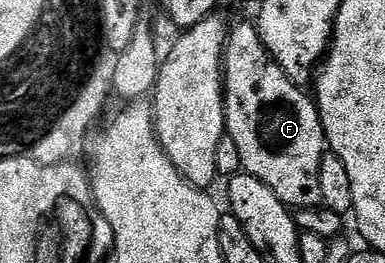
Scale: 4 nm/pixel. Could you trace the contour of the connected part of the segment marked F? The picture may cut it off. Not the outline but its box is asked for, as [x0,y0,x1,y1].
[224,23,328,210]

